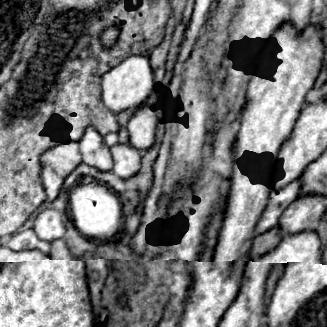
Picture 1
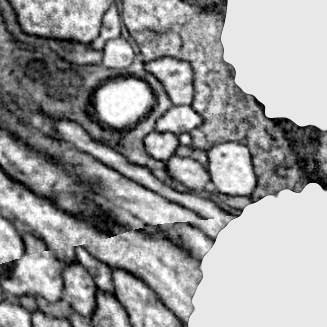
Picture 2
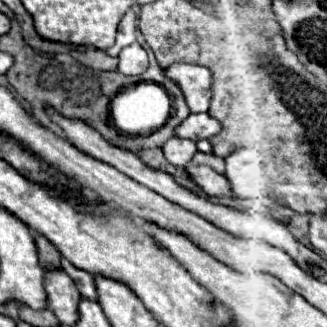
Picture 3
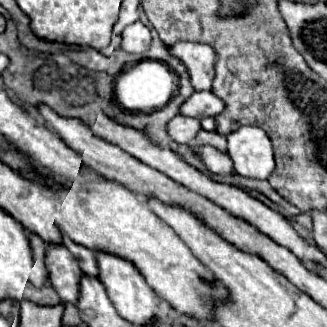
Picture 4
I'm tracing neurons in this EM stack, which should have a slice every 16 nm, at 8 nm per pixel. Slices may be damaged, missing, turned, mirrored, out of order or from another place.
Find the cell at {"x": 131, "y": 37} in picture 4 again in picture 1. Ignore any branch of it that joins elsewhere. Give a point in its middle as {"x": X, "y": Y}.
{"x": 49, "y": 225}

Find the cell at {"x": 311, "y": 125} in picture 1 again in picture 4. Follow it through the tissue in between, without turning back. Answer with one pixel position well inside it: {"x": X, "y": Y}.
{"x": 128, "y": 290}

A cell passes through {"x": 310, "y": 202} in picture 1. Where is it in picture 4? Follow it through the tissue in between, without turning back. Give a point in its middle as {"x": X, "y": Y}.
{"x": 64, "y": 270}

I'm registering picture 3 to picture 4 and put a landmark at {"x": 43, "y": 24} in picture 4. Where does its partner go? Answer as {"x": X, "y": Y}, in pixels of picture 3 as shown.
{"x": 48, "y": 23}

